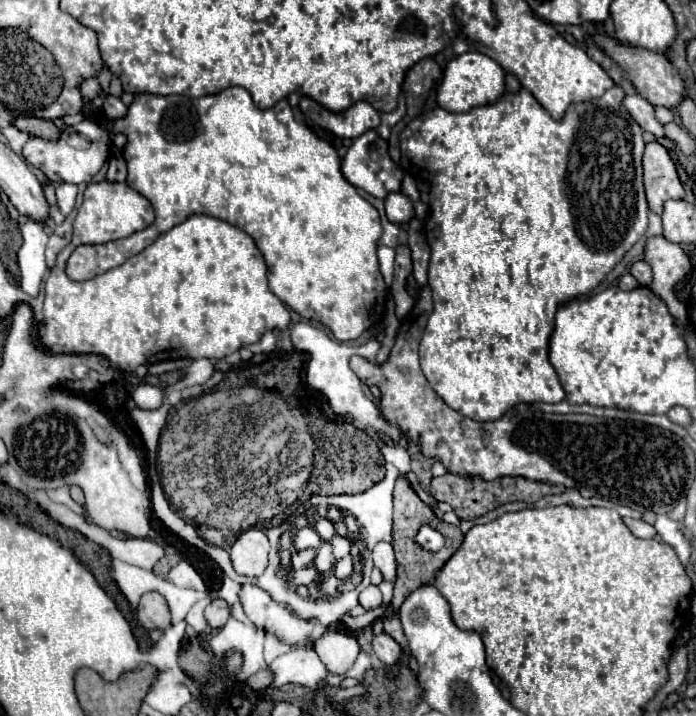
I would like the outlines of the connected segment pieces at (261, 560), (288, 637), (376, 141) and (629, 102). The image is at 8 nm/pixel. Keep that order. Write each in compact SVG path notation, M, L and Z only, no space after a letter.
M249 529L245 531L235 545L229 549L233 567L239 575L245 577L259 577L267 567L267 553L269 553L269 539L263 529Z
M257 585L241 587L241 603L247 617L261 631L273 633L287 645L311 645L315 643L315 619L303 619L289 609L281 607L271 595Z
M367 131L365 135L361 135L353 141L353 145L349 147L347 155L341 161L341 173L353 187L361 187L377 199L385 199L387 193L401 191L403 171L391 161L391 157L387 153L387 143L375 131Z
M625 95L623 107L629 111L629 115L635 119L635 123L641 129L653 133L655 137L663 137L663 125L657 123L653 115L655 107L647 99L641 99L641 95Z

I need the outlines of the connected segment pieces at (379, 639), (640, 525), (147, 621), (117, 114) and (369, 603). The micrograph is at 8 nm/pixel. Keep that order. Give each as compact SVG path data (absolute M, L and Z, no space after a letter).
M381 633L381 635L375 635L373 637L373 653L387 667L399 663L399 659L401 659L401 647L387 633Z
M625 517L623 521L625 521L625 525L629 527L629 531L631 531L635 537L641 537L641 539L653 539L653 537L657 535L655 527L649 525L649 523L645 523L645 521L641 521L641 519Z
M147 593L141 597L137 617L145 629L165 629L169 625L169 607L159 593Z
M109 95L105 97L105 103L103 103L103 109L105 109L105 115L109 117L109 121L117 121L121 117L127 115L127 105L123 105L121 99Z
M369 585L359 595L359 604L366 610L375 609L382 604L382 594L376 585Z

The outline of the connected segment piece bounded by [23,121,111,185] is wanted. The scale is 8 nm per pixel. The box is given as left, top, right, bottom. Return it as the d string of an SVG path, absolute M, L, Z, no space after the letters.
M87 121L87 139L91 141L87 151L83 153L67 153L67 151L57 151L57 143L55 141L45 141L41 137L31 137L27 141L27 145L23 147L23 157L29 165L37 167L39 171L43 171L47 175L49 181L59 181L59 183L89 183L91 177L101 169L101 165L107 161L109 151L111 151L111 139L109 133L101 127L97 127L95 123Z

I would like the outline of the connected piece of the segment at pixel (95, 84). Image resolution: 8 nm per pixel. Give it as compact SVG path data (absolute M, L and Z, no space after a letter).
M87 79L87 81L83 81L81 93L83 93L83 99L85 99L85 101L91 101L91 99L99 97L99 95L101 95L101 85L99 85L99 81L97 81L97 79Z

